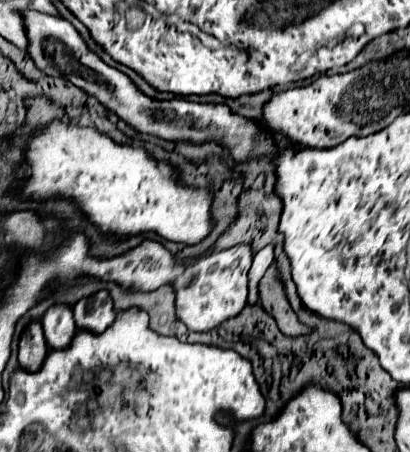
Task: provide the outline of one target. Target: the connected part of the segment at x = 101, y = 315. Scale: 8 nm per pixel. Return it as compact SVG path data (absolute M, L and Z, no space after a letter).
M100 290L74 306L74 320L78 330L90 330L94 334L100 334L102 330L112 326L114 318L116 312L106 290Z

